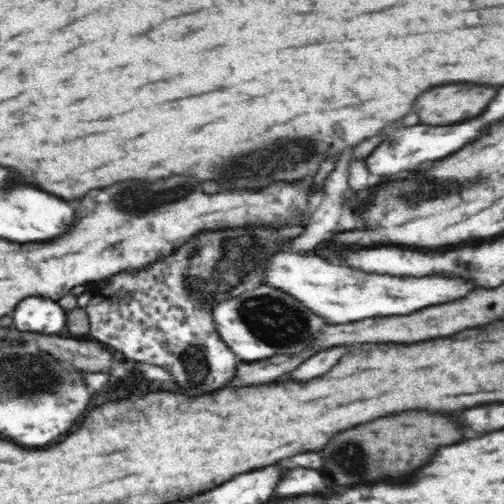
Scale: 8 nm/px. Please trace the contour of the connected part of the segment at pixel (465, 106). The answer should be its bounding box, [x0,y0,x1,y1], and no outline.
[414,84,496,126]

